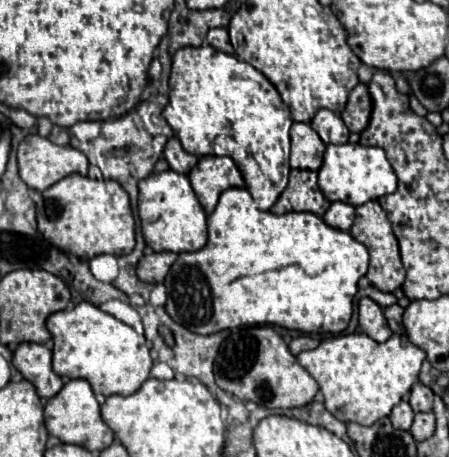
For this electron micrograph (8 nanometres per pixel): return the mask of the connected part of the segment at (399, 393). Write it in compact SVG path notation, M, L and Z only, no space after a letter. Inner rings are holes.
M364 332L340 334L324 340L318 348L300 352L298 364L320 384L326 410L340 422L358 422L372 426L390 414L404 394L418 382L426 352L414 346L406 336L392 336L384 344Z

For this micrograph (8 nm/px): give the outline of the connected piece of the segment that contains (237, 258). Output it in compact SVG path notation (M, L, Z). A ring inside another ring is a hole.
M228 188L222 196L220 202L216 206L216 210L208 216L208 242L202 250L196 252L184 252L178 256L176 264L172 266L172 272L166 276L164 286L168 290L168 302L166 302L166 312L170 314L172 320L176 320L178 324L184 324L190 332L196 334L214 334L220 330L228 330L228 328L238 328L238 326L262 326L262 324L272 324L272 326L282 326L288 330L300 330L306 334L322 334L322 332L330 332L330 334L340 334L346 330L350 318L352 318L352 310L354 310L354 296L358 292L358 280L366 274L368 270L368 250L364 244L360 244L356 238L352 238L350 232L344 230L336 230L330 228L320 216L312 214L312 212L288 212L282 216L276 216L272 212L262 212L256 208L250 192L246 188Z

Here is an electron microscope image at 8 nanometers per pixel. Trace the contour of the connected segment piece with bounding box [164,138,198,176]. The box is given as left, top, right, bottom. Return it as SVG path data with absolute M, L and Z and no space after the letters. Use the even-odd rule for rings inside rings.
M170 138L170 140L168 140L168 144L166 144L166 148L164 148L164 158L166 158L166 162L170 164L170 168L172 168L174 172L184 174L184 176L198 164L198 158L192 156L192 154L188 154L188 152L182 148L182 144L180 144L178 138Z

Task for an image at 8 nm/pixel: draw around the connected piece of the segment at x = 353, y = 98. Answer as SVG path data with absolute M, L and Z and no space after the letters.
M358 84L348 98L348 104L342 112L342 120L350 132L362 132L368 126L368 118L372 112L372 100L368 96L366 84Z

